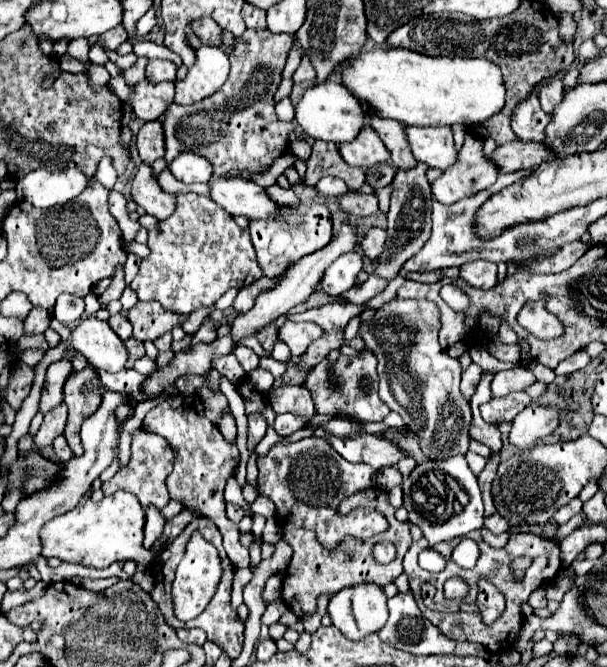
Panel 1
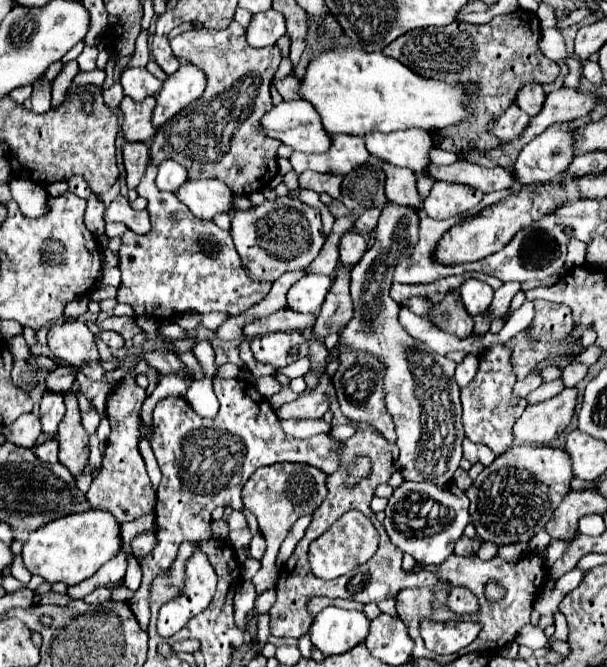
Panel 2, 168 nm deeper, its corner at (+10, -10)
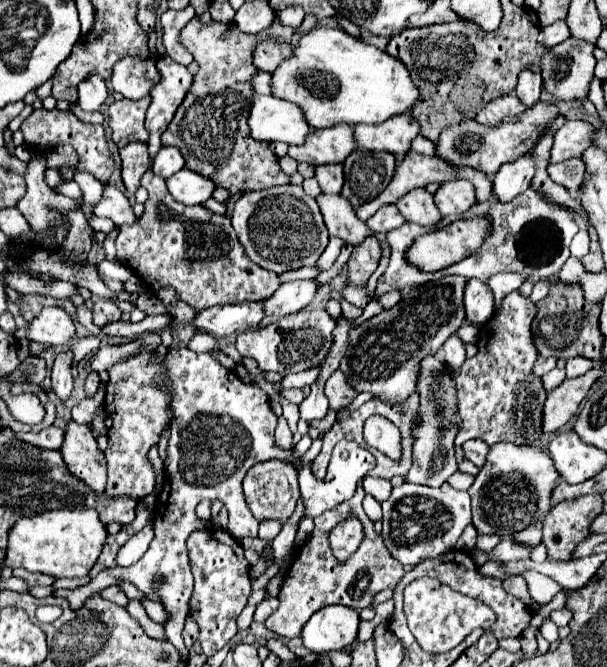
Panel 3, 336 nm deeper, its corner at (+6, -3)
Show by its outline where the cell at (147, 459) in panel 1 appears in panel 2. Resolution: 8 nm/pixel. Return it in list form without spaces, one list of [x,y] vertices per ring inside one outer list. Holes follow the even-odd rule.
[[[126,376],[122,382],[124,382],[122,388],[112,392],[106,400],[106,412],[112,426],[112,434],[106,444],[104,470],[86,492],[92,510],[110,510],[120,524],[136,520],[144,514],[152,514],[158,500],[156,490],[152,488],[150,476],[146,472],[146,464],[138,452],[138,440],[142,438],[138,426],[140,426],[140,406],[144,402],[144,388],[136,386],[132,376]]]

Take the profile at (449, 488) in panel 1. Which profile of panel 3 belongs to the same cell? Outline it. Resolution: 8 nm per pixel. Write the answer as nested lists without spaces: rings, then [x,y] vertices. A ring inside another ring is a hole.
[[[404,483],[392,489],[392,495],[382,503],[382,539],[390,555],[402,565],[416,565],[424,559],[440,557],[456,547],[464,527],[472,523],[468,491],[456,491],[448,483],[442,487],[420,487]]]

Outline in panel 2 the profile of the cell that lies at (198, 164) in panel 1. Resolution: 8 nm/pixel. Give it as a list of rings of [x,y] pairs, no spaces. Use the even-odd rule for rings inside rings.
[[[164,160],[158,166],[158,178],[156,178],[156,186],[160,190],[168,190],[168,192],[176,192],[184,182],[188,180],[188,170],[184,166],[180,166],[174,160]]]

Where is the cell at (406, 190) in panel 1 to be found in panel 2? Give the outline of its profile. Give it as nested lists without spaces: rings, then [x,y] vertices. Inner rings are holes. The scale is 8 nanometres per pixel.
[[[386,202],[382,208],[380,220],[378,220],[378,234],[374,246],[364,254],[364,258],[358,262],[358,266],[352,268],[350,272],[350,296],[354,302],[354,316],[346,324],[346,328],[340,332],[338,338],[338,356],[328,364],[328,376],[332,378],[340,366],[340,352],[342,348],[354,348],[360,352],[370,352],[372,356],[378,358],[378,362],[386,368],[384,374],[384,402],[386,410],[394,420],[396,426],[396,446],[400,448],[400,464],[402,464],[402,476],[404,480],[430,480],[436,482],[438,486],[444,486],[452,480],[456,468],[460,466],[462,460],[462,440],[464,440],[464,430],[462,430],[462,406],[460,406],[460,388],[454,382],[454,368],[456,362],[448,360],[446,356],[430,354],[424,350],[424,344],[412,338],[406,328],[398,322],[398,304],[388,296],[390,284],[392,284],[392,272],[394,268],[406,260],[406,256],[412,254],[414,246],[418,244],[418,232],[420,232],[420,218],[418,210],[414,206],[398,206],[394,202]]]

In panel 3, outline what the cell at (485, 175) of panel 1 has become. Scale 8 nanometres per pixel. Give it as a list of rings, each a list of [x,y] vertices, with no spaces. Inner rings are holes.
[[[454,179],[440,185],[434,195],[434,203],[444,217],[460,217],[466,213],[474,203],[474,187],[466,179]]]

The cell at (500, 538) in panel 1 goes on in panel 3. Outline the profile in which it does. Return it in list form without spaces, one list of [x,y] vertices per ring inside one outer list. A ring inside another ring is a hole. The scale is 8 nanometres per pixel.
[[[478,535],[476,547],[482,549],[482,551],[490,551],[490,549],[494,549],[498,543],[500,543],[500,537],[498,537],[498,535]]]

